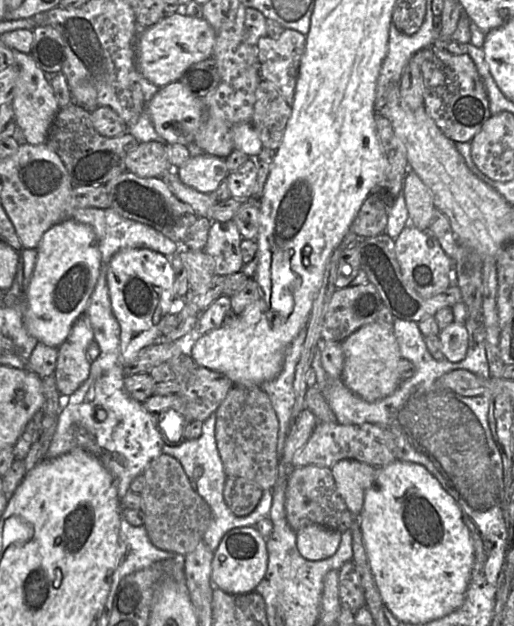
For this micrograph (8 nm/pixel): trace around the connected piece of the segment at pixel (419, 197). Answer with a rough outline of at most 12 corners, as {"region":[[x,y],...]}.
{"region":[[411,169],[403,180],[409,224],[427,230],[436,207]]}

